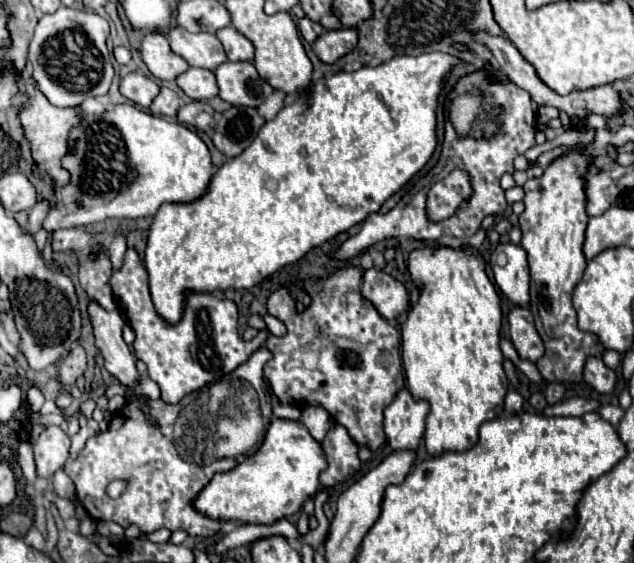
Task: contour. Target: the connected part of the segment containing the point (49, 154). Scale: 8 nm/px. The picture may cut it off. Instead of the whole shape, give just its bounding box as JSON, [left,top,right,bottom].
[21,89,79,187]

